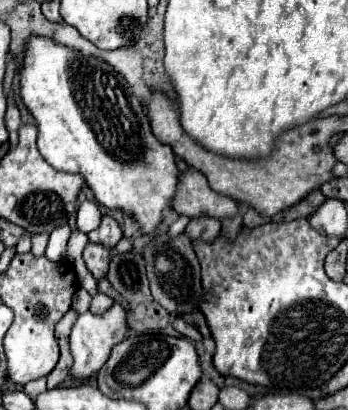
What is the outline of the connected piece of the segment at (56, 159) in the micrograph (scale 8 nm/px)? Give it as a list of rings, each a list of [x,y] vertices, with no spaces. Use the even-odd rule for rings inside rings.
[[[32,37],[20,71],[20,89],[24,105],[38,123],[38,149],[42,157],[58,171],[82,175],[100,205],[122,209],[136,219],[144,235],[152,233],[162,223],[164,209],[172,205],[176,195],[178,167],[172,149],[154,137],[148,115],[128,81],[100,59],[86,57],[46,37]]]

